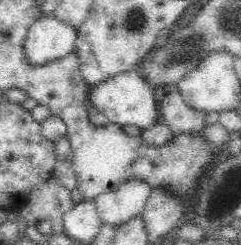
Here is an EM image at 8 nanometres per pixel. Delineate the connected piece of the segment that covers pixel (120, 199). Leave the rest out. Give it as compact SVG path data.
M129 181L114 191L97 195L93 201L101 225L118 229L129 223L129 220L139 217L151 193L147 184Z

